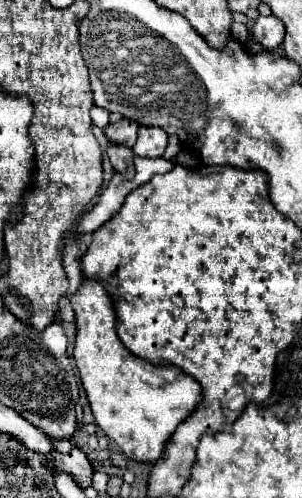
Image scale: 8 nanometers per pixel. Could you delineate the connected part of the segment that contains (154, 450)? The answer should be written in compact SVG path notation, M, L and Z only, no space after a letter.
M82 281L72 295L72 309L76 313L74 359L96 423L128 459L154 463L176 427L202 401L200 383L174 365L158 367L132 355L116 335L114 305L96 281Z

